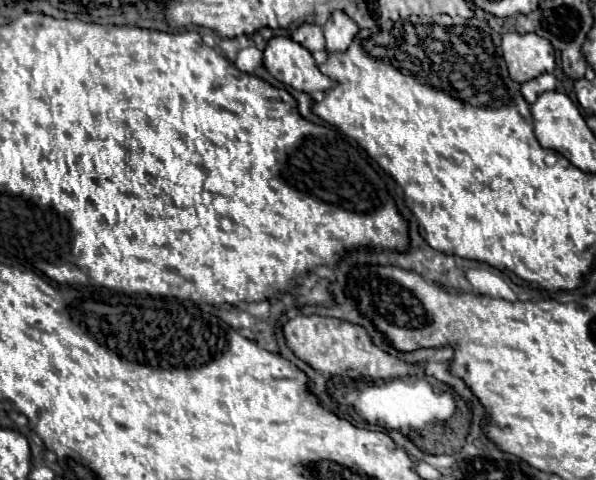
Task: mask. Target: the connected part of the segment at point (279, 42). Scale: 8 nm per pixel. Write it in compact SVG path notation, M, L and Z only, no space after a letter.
M273 37L265 49L265 67L269 73L297 91L325 93L335 81L321 73L313 55L287 37Z

